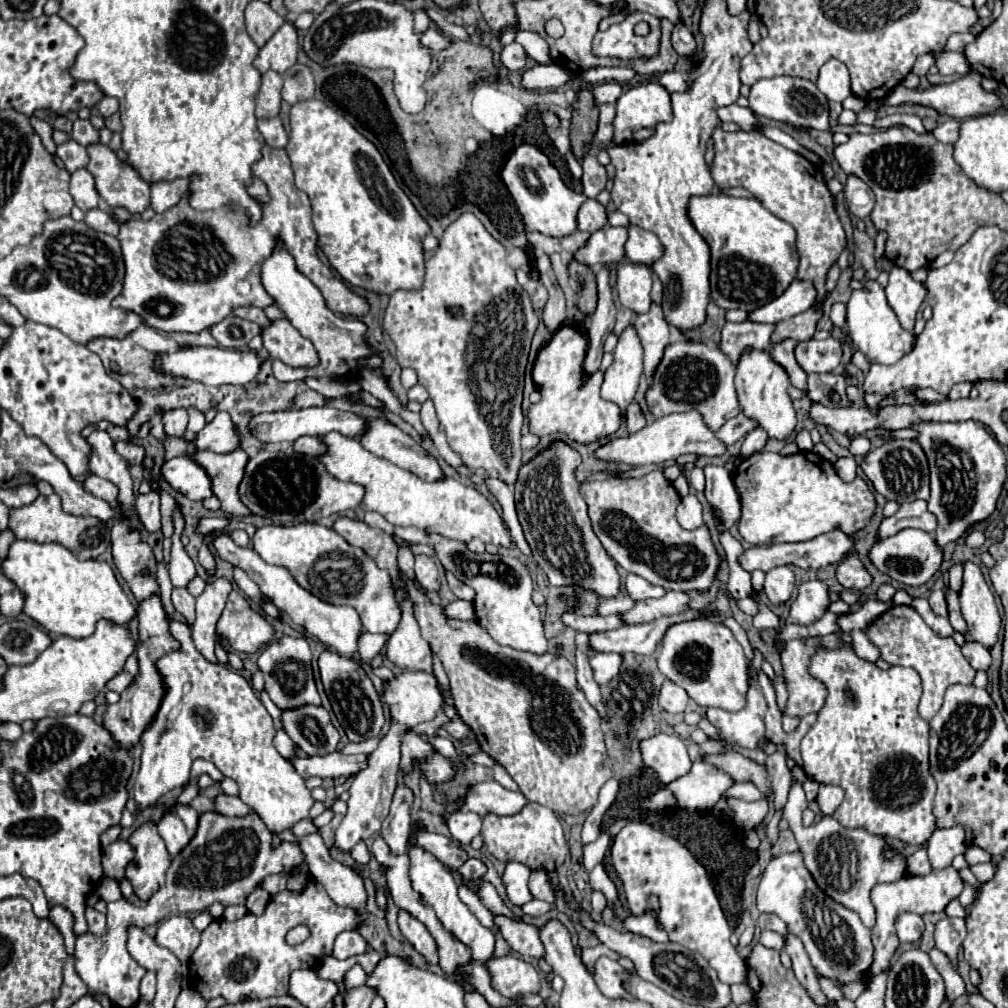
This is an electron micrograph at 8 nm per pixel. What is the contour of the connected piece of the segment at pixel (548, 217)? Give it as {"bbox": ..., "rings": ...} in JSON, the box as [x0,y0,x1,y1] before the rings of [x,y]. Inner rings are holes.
{"bbox":[501,144,588,236],"rings":[[[529,144],[519,146],[505,164],[501,176],[529,228],[539,230],[545,236],[569,236],[577,230],[577,210],[588,198],[585,194],[575,194],[563,184],[559,172],[543,152]]]}

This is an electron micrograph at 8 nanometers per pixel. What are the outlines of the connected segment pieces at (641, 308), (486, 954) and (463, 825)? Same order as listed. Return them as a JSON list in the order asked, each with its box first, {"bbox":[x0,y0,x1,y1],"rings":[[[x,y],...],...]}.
[{"bbox":[617,264,651,314],"rings":[[[619,264],[617,268],[617,292],[625,308],[643,314],[651,306],[651,268],[643,264]]]},{"bbox":[409,842,495,964],"rings":[[[413,842],[409,844],[409,856],[411,856],[411,882],[413,882],[413,888],[433,906],[433,910],[435,910],[439,922],[443,924],[443,928],[449,934],[453,934],[455,940],[463,942],[471,950],[471,960],[487,964],[493,958],[495,936],[485,926],[481,926],[479,920],[469,912],[469,908],[459,900],[457,882],[453,880],[453,876],[443,868],[443,864],[439,860],[435,860],[435,856],[431,856],[429,852],[423,852],[423,848],[415,846]]]},{"bbox":[447,812,481,846],"rings":[[[455,812],[447,820],[447,826],[451,836],[465,846],[481,832],[481,818],[475,816],[475,812]]]}]

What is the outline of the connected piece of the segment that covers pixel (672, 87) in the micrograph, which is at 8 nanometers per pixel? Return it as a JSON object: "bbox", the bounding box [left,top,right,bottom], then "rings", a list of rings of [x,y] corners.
{"bbox":[661,72,687,92],"rings":[[[665,72],[661,74],[661,84],[667,88],[667,92],[685,92],[687,86],[687,76],[679,74],[679,72]]]}

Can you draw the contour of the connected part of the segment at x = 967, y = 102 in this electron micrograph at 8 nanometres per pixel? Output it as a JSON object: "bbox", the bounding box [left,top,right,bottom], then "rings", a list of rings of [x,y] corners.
{"bbox":[887,72,1001,120],"rings":[[[969,72],[965,78],[959,78],[951,84],[937,84],[925,90],[919,88],[905,88],[903,84],[895,86],[891,90],[891,94],[887,96],[887,104],[889,106],[901,106],[901,104],[919,104],[919,106],[927,106],[937,110],[939,114],[951,116],[955,120],[965,120],[971,116],[979,116],[979,114],[991,114],[1001,106],[1001,98],[995,92],[985,92],[981,88],[981,76],[977,72]]]}

